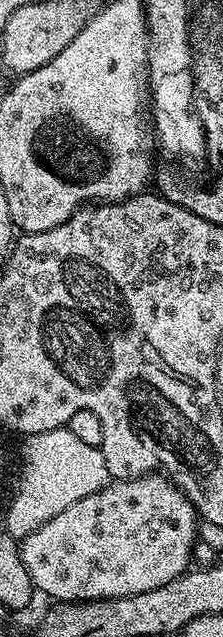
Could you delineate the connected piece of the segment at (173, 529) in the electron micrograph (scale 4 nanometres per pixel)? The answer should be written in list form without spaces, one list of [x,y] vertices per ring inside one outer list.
[[[156,473],[145,474],[143,478],[111,481],[110,485],[105,486],[100,492],[96,492],[92,496],[84,496],[84,500],[76,500],[76,504],[72,504],[72,508],[64,508],[64,512],[60,512],[60,516],[52,516],[52,520],[48,520],[43,526],[38,526],[31,534],[25,535],[21,539],[20,549],[24,568],[28,570],[28,576],[39,595],[47,594],[48,597],[54,598],[50,600],[58,604],[63,602],[97,602],[103,598],[123,598],[124,596],[132,596],[136,592],[152,592],[152,588],[164,588],[164,584],[168,584],[168,580],[176,580],[182,574],[187,573],[192,562],[194,543],[199,534],[200,515],[194,509],[194,505],[186,499],[186,495],[169,478],[161,473]]]

